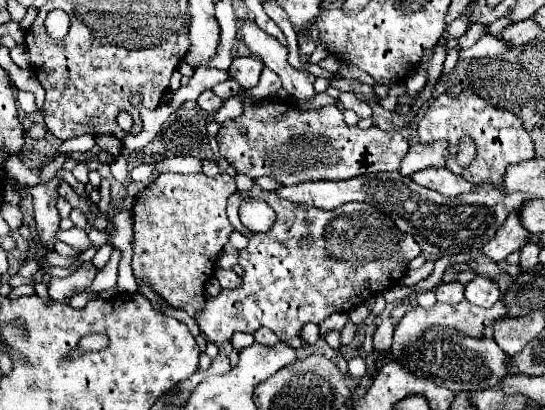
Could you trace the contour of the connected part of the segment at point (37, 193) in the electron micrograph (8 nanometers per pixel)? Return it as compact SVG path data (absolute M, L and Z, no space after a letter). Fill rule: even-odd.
M52 178L30 188L30 194L34 198L34 220L38 228L38 238L48 246L48 250L54 250L56 232L60 228L60 216L56 210L58 182L58 178Z

